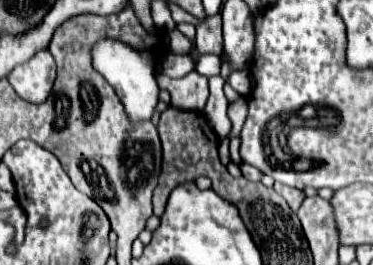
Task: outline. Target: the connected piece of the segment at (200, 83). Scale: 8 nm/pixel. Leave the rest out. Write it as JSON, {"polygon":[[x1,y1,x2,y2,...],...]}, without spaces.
{"polygon":[[156,74,158,86,166,88,172,96,172,104,180,108,204,110,208,100,208,78,178,78,172,80,164,74]]}

